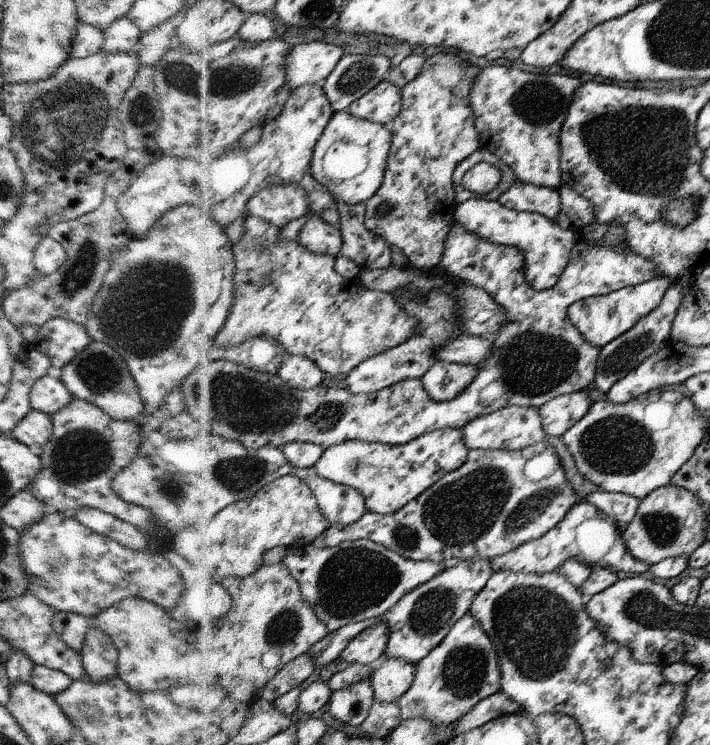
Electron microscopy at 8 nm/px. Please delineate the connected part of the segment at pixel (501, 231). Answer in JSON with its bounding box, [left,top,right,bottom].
[454,196,579,291]

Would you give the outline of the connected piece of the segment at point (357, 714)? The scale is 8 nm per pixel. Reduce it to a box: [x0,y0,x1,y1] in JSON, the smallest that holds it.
[330,679,376,728]

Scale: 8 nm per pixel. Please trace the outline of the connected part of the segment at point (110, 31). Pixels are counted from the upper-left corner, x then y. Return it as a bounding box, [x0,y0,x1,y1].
[102,17,143,54]

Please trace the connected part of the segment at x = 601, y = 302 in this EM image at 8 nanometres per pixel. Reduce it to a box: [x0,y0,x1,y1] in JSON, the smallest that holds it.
[568,277,672,350]

